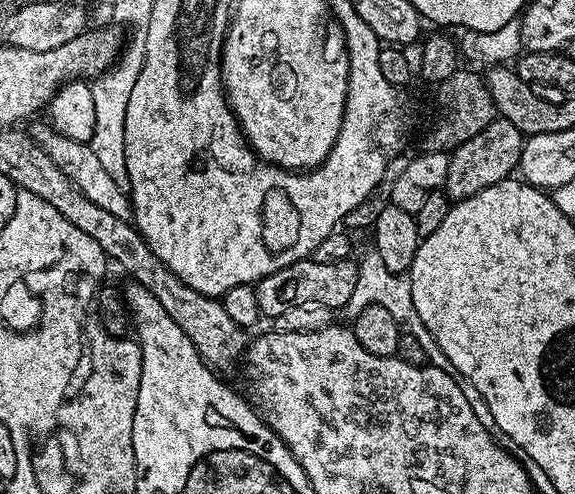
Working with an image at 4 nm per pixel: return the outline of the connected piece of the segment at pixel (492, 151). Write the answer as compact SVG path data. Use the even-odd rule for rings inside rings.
M497 117L477 137L469 137L460 147L454 148L449 155L449 169L445 192L451 201L468 199L481 189L489 189L489 185L497 185L502 179L512 178L513 172L518 168L521 161L521 153L525 136L513 121Z

